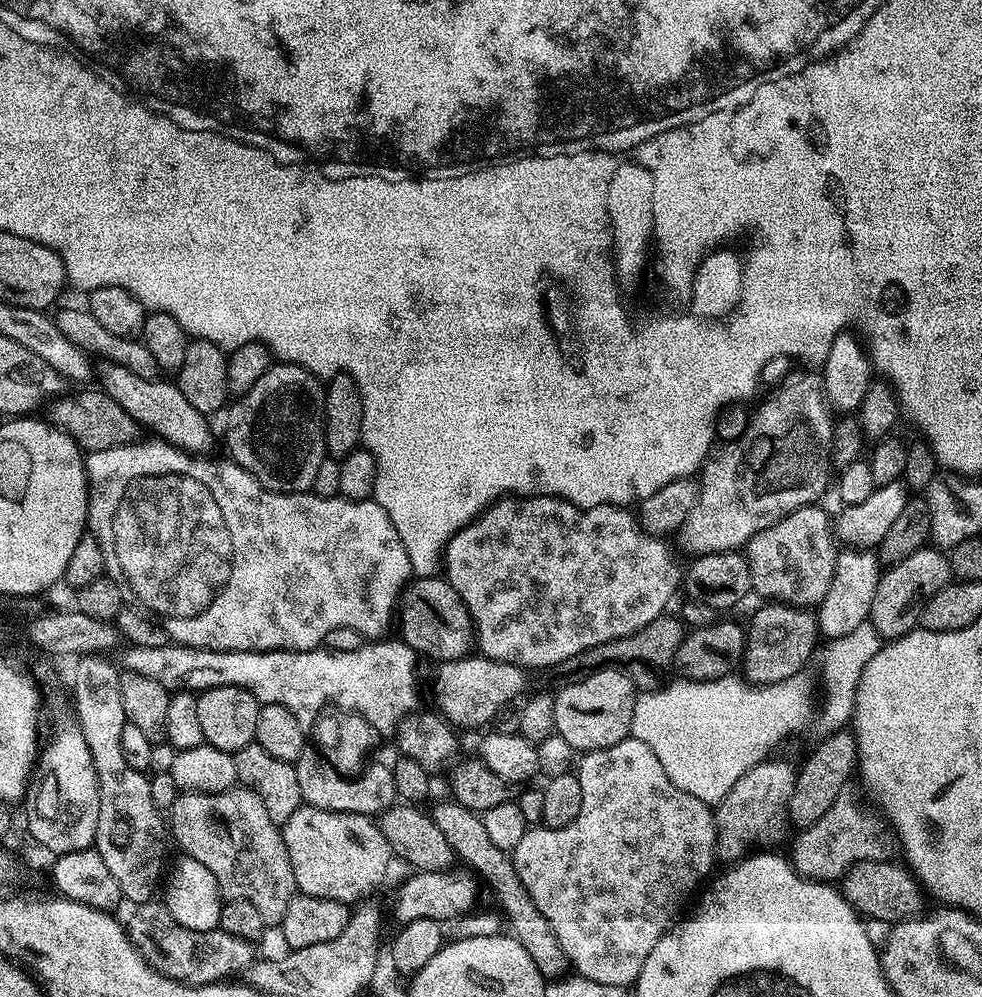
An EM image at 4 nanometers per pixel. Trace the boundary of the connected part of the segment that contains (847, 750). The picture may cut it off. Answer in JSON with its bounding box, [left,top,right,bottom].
[788,730,860,830]

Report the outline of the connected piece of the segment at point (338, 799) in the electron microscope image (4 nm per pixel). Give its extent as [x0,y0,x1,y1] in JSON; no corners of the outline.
[295,746,397,818]

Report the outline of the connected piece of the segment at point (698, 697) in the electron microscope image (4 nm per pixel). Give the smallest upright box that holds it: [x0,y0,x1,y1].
[631,674,812,806]

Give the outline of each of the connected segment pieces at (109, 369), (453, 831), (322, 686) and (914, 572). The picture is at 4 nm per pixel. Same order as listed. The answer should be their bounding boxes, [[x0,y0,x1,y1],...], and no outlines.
[[94,360,212,454],[430,798,569,978],[123,638,418,734],[868,546,952,641]]

